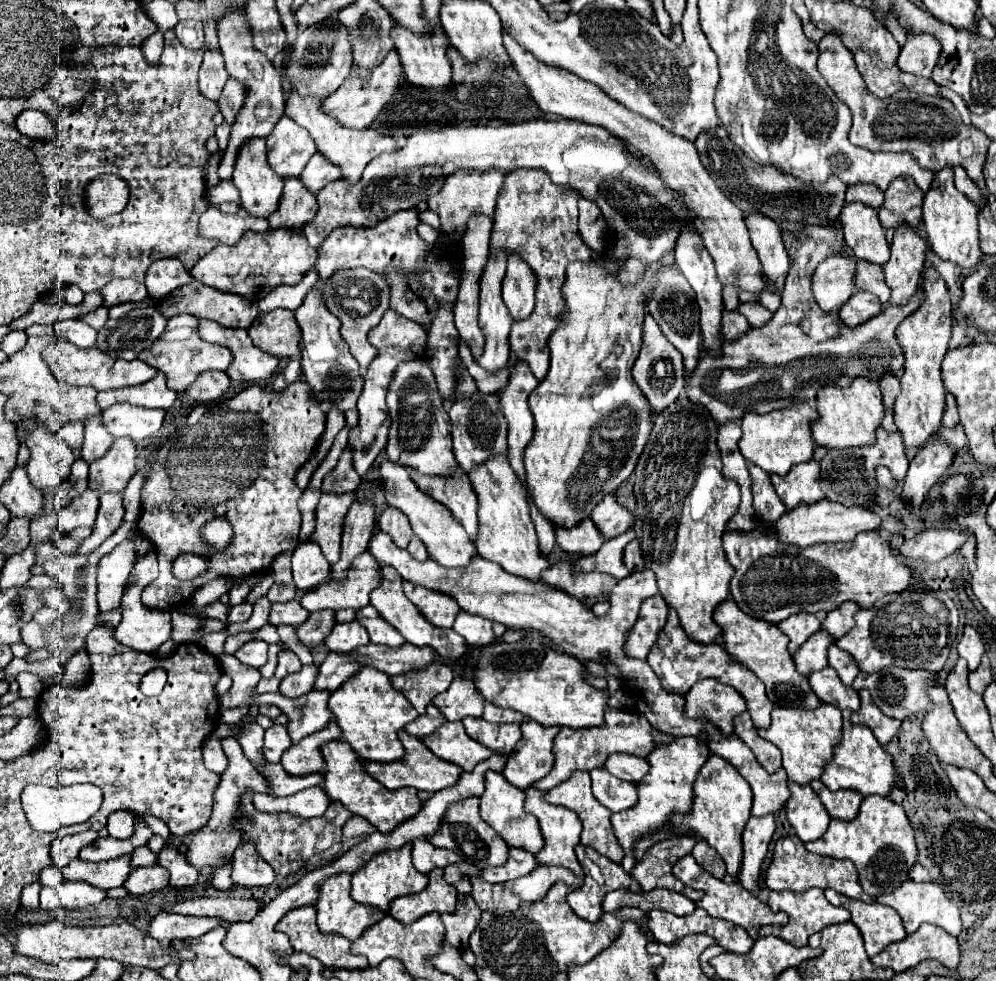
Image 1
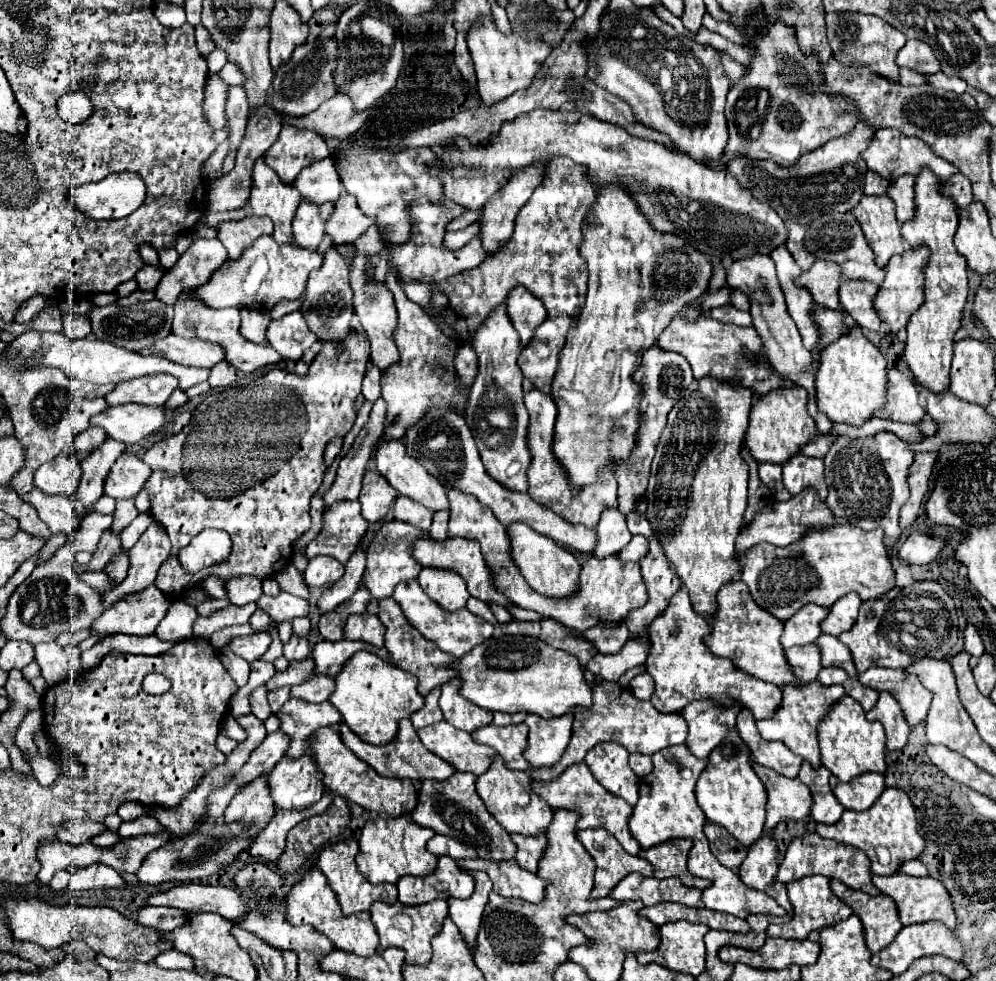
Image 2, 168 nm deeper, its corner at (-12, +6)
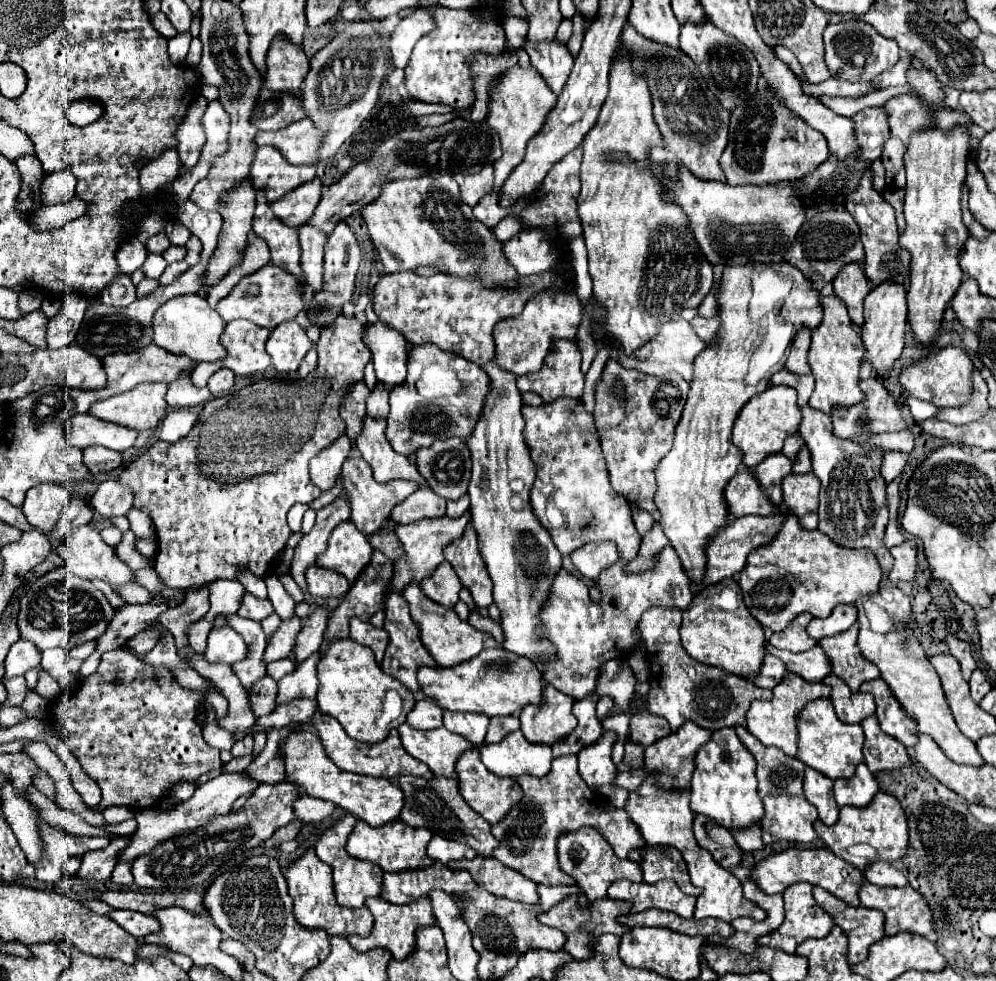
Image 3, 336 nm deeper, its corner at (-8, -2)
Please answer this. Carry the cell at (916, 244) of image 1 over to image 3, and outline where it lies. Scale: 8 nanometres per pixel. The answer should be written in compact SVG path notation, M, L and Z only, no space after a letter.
M884 282L876 286L864 300L864 326L860 328L860 336L866 346L864 362L868 362L874 370L884 372L888 370L898 358L904 348L906 336L906 322L908 322L908 306L906 306L906 288L902 284Z

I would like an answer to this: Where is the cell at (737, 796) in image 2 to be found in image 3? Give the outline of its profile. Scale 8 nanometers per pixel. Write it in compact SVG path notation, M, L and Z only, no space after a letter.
M734 728L716 730L708 744L704 744L696 754L696 770L690 784L690 808L696 814L712 818L716 824L728 830L744 830L752 822L760 822L764 816L764 806L758 796L758 782L754 776L756 760L738 740Z

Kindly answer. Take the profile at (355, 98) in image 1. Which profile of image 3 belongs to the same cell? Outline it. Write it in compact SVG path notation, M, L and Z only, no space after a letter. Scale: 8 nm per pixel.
M302 118L284 130L258 132L256 144L276 146L292 164L316 164L316 150L320 148L322 136L324 130L320 130L310 118Z

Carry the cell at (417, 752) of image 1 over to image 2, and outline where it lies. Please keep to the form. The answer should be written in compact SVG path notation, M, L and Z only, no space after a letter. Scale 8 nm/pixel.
M404 718L398 724L398 734L392 742L384 744L384 746L374 746L368 742L362 742L344 722L338 724L338 732L342 742L346 744L348 750L352 750L360 760L364 760L366 764L370 764L378 774L382 776L392 776L392 778L410 778L410 780L424 780L424 778L432 778L432 780L444 780L448 776L452 776L456 770L452 770L452 766L448 766L448 762L444 762L442 758L438 758L436 754L430 754L430 750L424 748L424 744L420 742L412 722L408 718Z

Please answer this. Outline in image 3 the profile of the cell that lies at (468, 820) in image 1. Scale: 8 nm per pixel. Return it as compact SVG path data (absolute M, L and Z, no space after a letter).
M412 776L398 778L400 788L404 792L404 808L400 812L400 820L412 828L428 828L432 834L438 834L442 838L452 838L456 842L464 842L472 850L476 850L478 856L490 858L496 850L496 838L490 832L490 824L474 812L466 800L460 796L458 782L452 778L432 778L432 780L418 780Z

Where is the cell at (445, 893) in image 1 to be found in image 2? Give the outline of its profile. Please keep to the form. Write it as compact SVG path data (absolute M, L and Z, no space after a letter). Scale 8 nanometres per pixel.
M440 856L430 876L404 876L396 882L398 900L406 906L418 906L434 898L468 898L474 892L474 878L460 870L456 860Z

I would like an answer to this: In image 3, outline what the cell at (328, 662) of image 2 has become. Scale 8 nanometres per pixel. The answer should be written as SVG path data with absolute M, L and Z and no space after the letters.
M320 652L312 654L312 658L300 662L298 670L294 674L284 676L278 682L278 698L276 702L288 702L292 698L314 698L318 690L318 678L316 678L316 664L318 664Z

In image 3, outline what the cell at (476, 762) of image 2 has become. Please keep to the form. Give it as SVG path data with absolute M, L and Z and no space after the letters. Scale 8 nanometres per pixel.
M402 724L398 728L402 744L410 756L424 762L434 776L444 778L456 778L456 762L460 754L466 750L472 750L472 742L468 742L464 736L448 732L444 726L434 730L414 730L408 724Z

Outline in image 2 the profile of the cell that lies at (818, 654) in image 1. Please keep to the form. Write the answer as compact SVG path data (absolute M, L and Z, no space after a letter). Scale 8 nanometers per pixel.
M814 644L808 646L796 646L796 648L786 648L784 656L788 664L792 666L792 672L800 682L812 682L816 680L820 672L820 654Z

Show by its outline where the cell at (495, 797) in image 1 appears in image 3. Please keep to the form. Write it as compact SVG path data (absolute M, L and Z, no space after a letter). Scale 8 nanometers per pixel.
M476 748L468 750L466 754L460 756L460 760L456 762L456 772L458 772L458 784L460 784L460 794L462 798L468 802L468 806L472 810L476 810L478 814L482 814L484 820L488 820L490 824L496 824L504 818L504 814L508 814L508 810L512 806L516 806L516 802L522 798L520 794L520 786L516 784L516 780L512 778L502 778L492 774L480 760L480 754Z

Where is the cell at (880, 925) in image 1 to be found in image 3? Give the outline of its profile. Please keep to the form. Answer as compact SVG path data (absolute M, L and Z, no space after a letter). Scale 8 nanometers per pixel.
M814 888L816 902L836 920L836 924L848 936L848 962L858 964L868 958L868 950L874 942L884 938L884 914L880 910L864 906L848 906L840 902L834 894L828 894L824 888Z

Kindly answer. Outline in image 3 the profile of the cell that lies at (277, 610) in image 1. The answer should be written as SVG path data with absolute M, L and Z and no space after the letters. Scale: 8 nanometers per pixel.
M244 594L242 606L238 610L238 616L254 620L254 622L260 622L260 620L268 618L272 612L274 612L274 606L272 606L272 602L268 598L260 600L260 598L252 596L252 594Z

